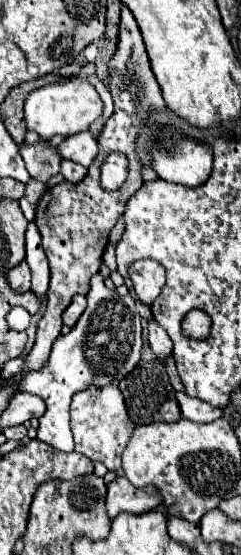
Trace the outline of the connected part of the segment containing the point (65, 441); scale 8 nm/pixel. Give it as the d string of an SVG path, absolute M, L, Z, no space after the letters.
M101 274L91 278L91 290L87 294L87 308L69 334L61 334L51 350L49 360L37 372L27 372L17 384L17 392L29 392L39 396L47 404L47 412L39 418L37 438L59 450L73 450L73 434L69 428L69 404L71 396L83 388L107 384L119 384L141 360L141 316L135 310L133 298L119 296L103 284Z

